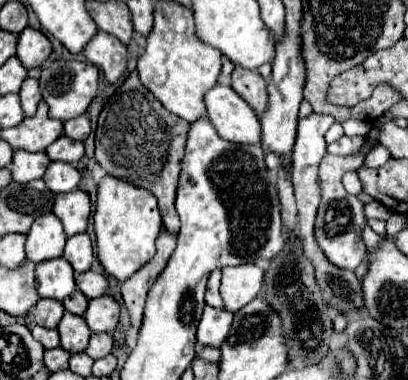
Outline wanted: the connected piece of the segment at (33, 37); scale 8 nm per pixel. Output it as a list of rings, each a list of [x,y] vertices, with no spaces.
[[[23,29],[19,33],[19,43],[17,43],[17,59],[21,61],[21,65],[25,69],[33,69],[33,67],[41,67],[49,55],[51,55],[51,41],[47,39],[45,33],[41,33],[39,29]]]

